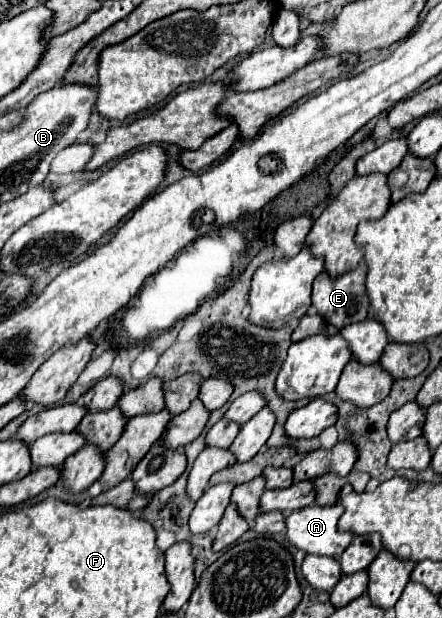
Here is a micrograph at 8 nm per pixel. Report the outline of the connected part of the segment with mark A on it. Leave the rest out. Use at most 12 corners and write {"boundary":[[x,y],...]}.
{"boundary":[[343,504],[305,506],[285,518],[287,538],[307,554],[339,558]]}

